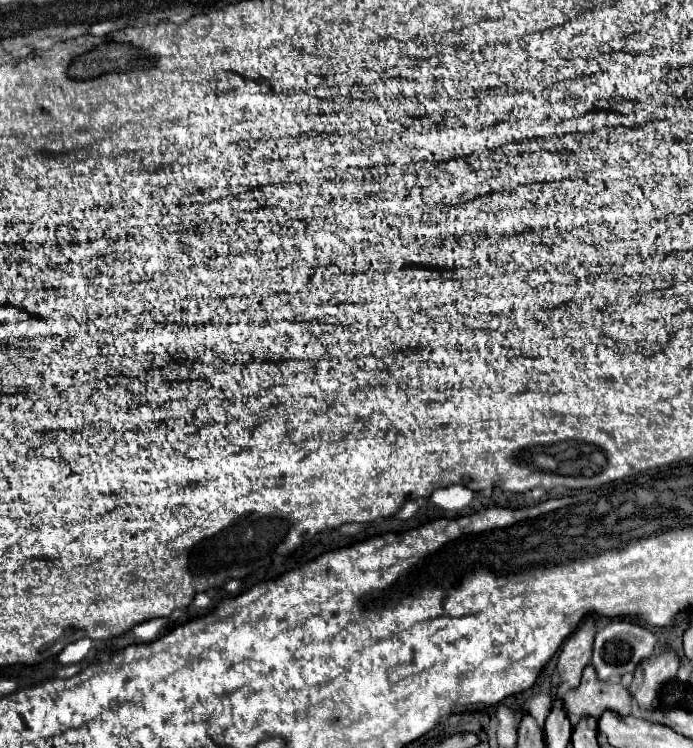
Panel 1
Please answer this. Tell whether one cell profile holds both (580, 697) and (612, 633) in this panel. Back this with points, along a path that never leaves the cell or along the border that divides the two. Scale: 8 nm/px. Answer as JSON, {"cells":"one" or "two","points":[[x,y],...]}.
{"cells":"two","points":[[590,663],[592,664],[592,667],[595,669],[596,675],[599,677],[599,680],[610,682],[619,681]]}

